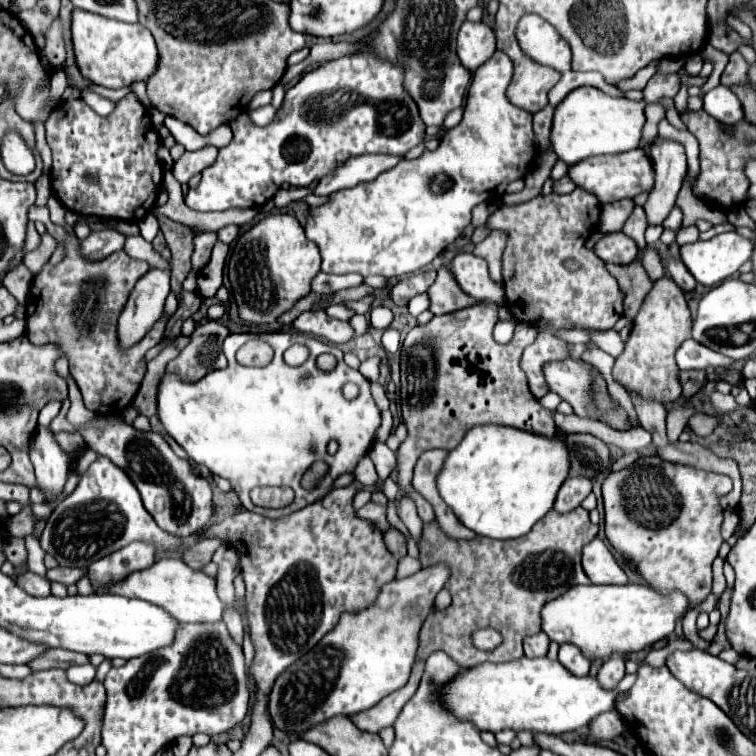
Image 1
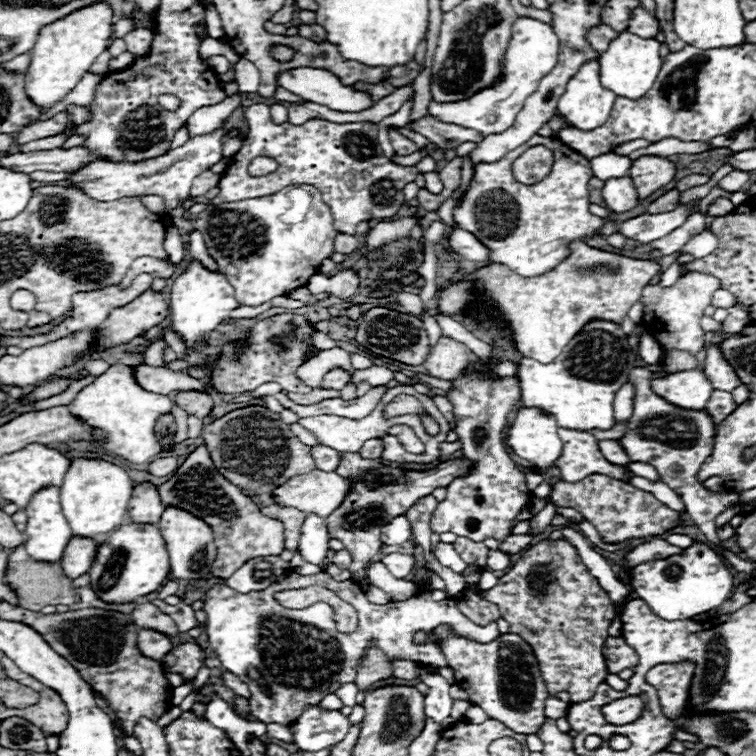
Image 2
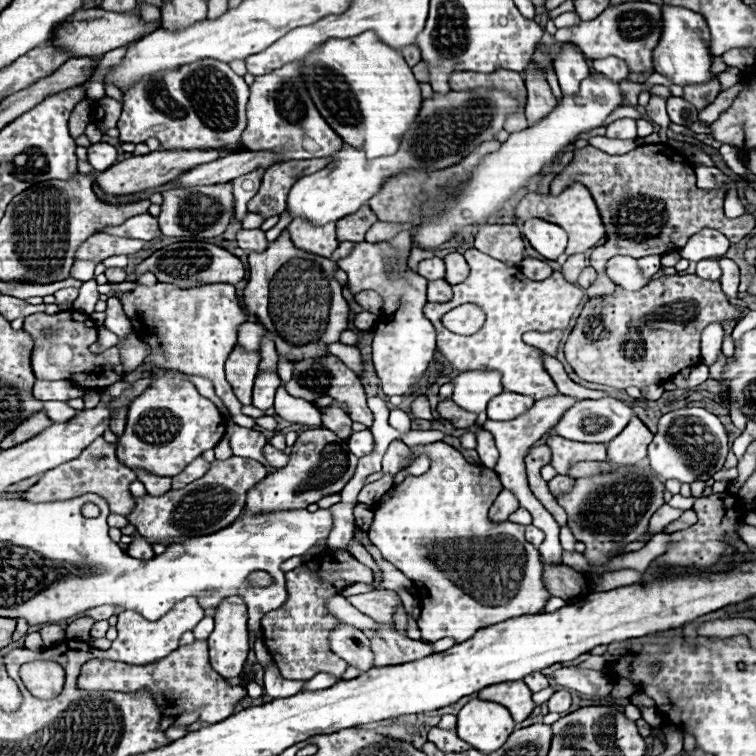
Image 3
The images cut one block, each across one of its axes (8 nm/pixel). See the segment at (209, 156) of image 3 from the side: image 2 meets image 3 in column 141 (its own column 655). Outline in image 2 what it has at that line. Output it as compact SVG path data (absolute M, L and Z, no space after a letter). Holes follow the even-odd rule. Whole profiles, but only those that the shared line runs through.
M640 156L632 162L632 168L628 170L628 176L638 190L640 200L648 198L652 192L674 180L674 174L676 166L662 156Z

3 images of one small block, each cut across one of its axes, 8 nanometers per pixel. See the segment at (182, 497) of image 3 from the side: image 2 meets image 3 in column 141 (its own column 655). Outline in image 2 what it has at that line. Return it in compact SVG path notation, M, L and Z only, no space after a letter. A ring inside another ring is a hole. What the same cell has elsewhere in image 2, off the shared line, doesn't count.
M592 474L586 476L580 482L556 482L552 486L550 502L554 506L574 508L578 510L604 538L604 542L616 544L626 538L644 538L644 536L656 536L666 532L672 526L680 524L680 516L658 502L650 492L644 492L640 488L634 488L628 482L610 478L606 474Z

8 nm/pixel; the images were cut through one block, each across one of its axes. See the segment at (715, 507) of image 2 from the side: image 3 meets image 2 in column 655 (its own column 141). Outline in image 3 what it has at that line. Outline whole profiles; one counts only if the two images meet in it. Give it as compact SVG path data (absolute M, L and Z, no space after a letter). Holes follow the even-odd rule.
M168 368L164 370L164 374L150 374L150 378L152 384L128 406L128 424L124 434L116 442L116 456L126 466L138 466L158 476L176 476L194 458L202 456L202 452L214 448L222 440L226 432L226 420L208 398L198 394L196 386L182 372Z

